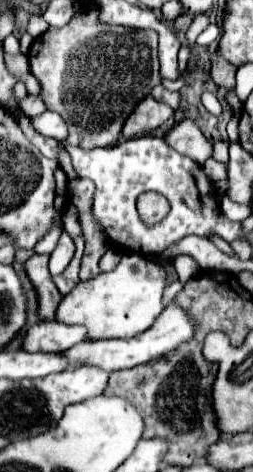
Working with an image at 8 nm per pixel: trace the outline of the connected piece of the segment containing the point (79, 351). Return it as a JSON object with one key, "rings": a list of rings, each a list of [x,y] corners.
{"rings":[[[170,302],[170,306],[156,318],[154,326],[150,326],[146,332],[136,334],[134,338],[128,340],[86,340],[80,342],[78,346],[72,346],[70,352],[64,350],[60,354],[66,354],[70,358],[70,362],[78,362],[78,366],[88,364],[88,366],[98,366],[106,372],[116,372],[116,370],[126,370],[138,364],[146,364],[150,360],[160,358],[162,354],[168,354],[172,348],[176,348],[182,342],[188,342],[192,338],[192,330],[194,330],[194,322],[190,320],[190,316],[174,302]]]}

